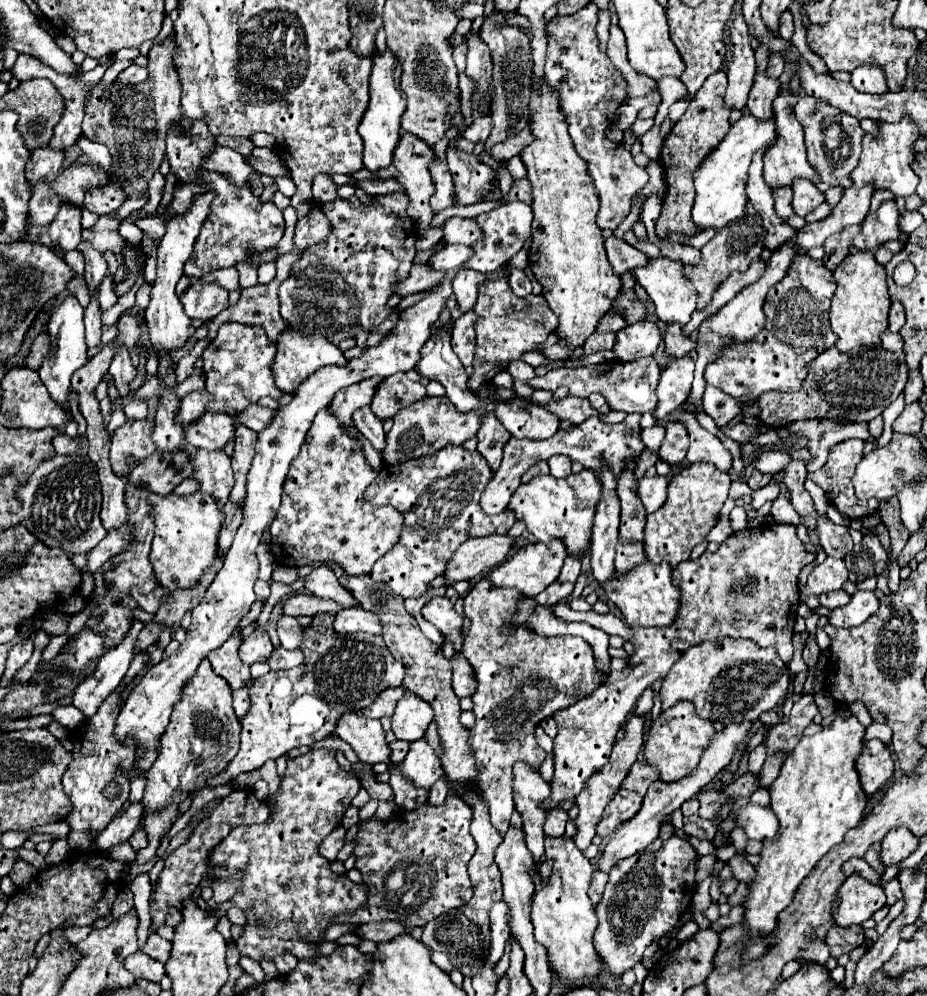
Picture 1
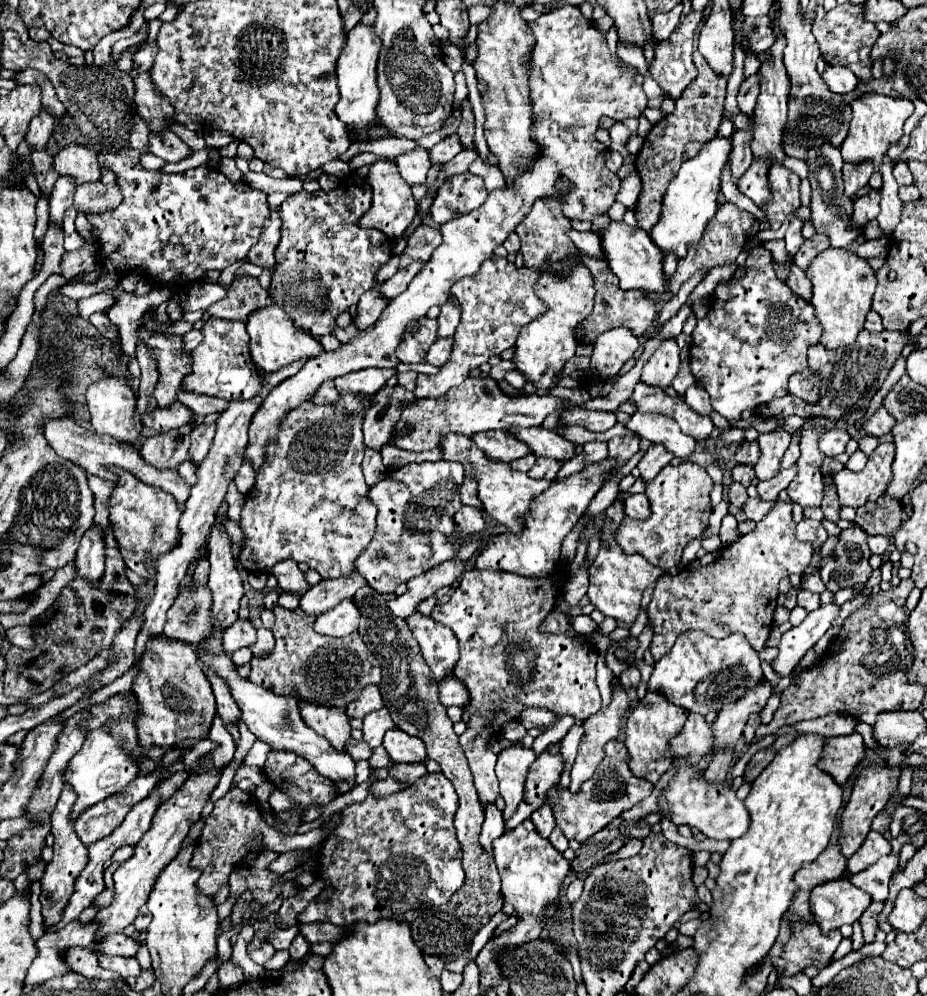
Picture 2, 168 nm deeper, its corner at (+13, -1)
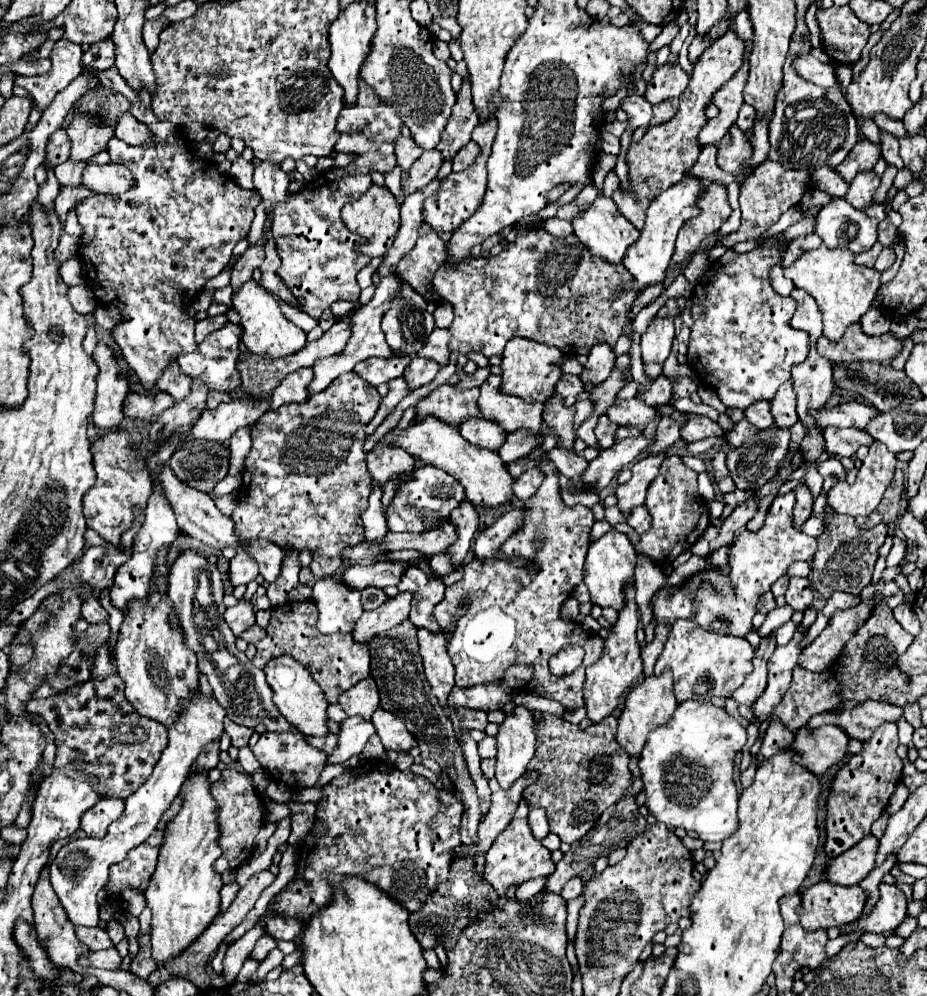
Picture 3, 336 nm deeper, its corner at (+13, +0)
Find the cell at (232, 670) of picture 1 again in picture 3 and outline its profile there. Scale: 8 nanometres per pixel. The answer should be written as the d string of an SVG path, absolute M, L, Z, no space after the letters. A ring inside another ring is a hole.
M230 718L224 722L224 730L226 730L226 734L232 738L232 746L238 746L238 748L246 746L246 744L248 744L248 740L250 740L250 736L254 734L254 730L252 730L252 728L240 726L240 724L232 722Z

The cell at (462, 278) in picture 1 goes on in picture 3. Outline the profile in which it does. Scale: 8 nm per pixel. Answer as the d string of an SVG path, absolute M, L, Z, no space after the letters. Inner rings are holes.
M434 328L434 332L428 336L428 342L426 346L418 352L418 356L424 356L424 358L432 358L436 360L438 364L446 366L448 364L448 342L450 342L452 334L448 328Z

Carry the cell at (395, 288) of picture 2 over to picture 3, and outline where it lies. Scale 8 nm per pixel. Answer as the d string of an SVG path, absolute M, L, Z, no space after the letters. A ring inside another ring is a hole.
M392 274L392 276L386 276L386 278L378 284L374 298L372 298L366 306L360 306L358 312L352 316L352 340L348 340L348 344L346 344L346 348L342 350L342 354L340 354L340 356L332 356L332 358L328 358L328 360L318 360L318 362L312 366L312 370L314 370L314 380L312 380L312 384L310 384L310 392L312 392L312 394L324 390L334 378L338 378L338 376L342 376L342 374L346 374L346 372L352 372L352 368L354 368L358 362L362 362L362 360L370 357L390 358L390 356L392 356L392 350L386 340L384 340L384 332L382 332L380 326L382 326L382 316L386 314L386 310L390 310L392 302L400 296L400 292L402 292L402 282L400 282L394 274Z

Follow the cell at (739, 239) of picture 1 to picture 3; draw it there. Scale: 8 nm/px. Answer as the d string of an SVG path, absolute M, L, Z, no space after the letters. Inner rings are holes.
M712 182L706 188L704 196L700 196L700 208L702 214L688 220L688 224L684 224L684 228L680 230L672 266L684 268L690 262L690 258L698 252L702 240L706 240L712 234L718 234L722 222L728 220L732 208L726 198L726 188L722 184Z

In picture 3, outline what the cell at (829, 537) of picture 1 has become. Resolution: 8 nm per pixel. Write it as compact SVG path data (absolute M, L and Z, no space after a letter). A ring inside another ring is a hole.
M810 516L804 524L802 524L802 528L800 528L804 534L808 534L808 536L814 536L814 538L818 538L822 532L824 532L824 526L822 526L822 522L818 520L818 518L814 518L814 516Z

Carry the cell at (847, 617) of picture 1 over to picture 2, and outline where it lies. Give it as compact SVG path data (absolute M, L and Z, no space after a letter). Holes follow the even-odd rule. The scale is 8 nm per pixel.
M830 603L812 613L798 625L792 627L788 633L782 635L778 645L778 657L772 661L772 669L778 677L786 677L794 671L794 667L802 661L808 649L816 645L816 641L826 633L826 629L836 619L840 607Z

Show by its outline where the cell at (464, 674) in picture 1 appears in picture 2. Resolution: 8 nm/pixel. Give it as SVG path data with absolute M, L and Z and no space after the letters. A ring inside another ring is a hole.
M450 675L440 683L440 703L446 707L468 705L468 689L464 687L462 681Z

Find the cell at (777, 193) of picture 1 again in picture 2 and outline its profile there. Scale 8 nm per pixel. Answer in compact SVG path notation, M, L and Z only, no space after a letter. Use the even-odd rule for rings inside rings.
M754 157L748 173L744 173L744 177L740 177L738 181L738 189L748 195L758 207L768 203L768 199L772 197L768 187L768 167L768 161L760 161L760 157Z

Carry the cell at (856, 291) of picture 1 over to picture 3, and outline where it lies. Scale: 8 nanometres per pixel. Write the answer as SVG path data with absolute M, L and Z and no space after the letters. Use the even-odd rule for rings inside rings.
M824 244L800 256L792 266L784 270L784 276L790 278L798 288L804 288L810 296L816 298L824 320L824 336L830 342L838 342L846 332L846 328L856 324L862 318L862 314L866 314L880 286L878 270L868 266L858 266L854 262L854 254L846 248L830 250Z

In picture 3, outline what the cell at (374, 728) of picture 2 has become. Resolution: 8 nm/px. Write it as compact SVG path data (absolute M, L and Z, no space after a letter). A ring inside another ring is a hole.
M352 716L352 718L344 720L342 730L338 734L340 744L338 744L336 752L332 756L328 756L328 764L340 764L340 762L346 762L348 758L360 754L372 734L376 734L372 722L364 720L362 716Z

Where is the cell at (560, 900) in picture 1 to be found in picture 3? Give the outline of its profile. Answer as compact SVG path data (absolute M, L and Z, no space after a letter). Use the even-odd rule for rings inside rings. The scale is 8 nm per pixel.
M522 800L516 816L512 820L512 824L494 840L492 848L486 854L486 870L484 870L484 878L494 886L496 894L500 898L506 896L506 890L510 886L518 886L520 882L532 880L532 878L548 878L554 872L556 864L552 862L550 850L542 846L542 842L538 842L532 836L532 830L528 826L528 802Z

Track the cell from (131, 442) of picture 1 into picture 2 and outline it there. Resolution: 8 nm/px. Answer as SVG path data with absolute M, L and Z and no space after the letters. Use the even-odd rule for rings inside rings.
M106 375L104 379L100 379L98 383L92 383L86 391L86 403L88 403L88 411L92 415L92 429L102 435L112 435L118 441L124 443L136 443L142 423L140 423L140 413L136 407L136 395L130 387L128 379L116 377L116 375Z

